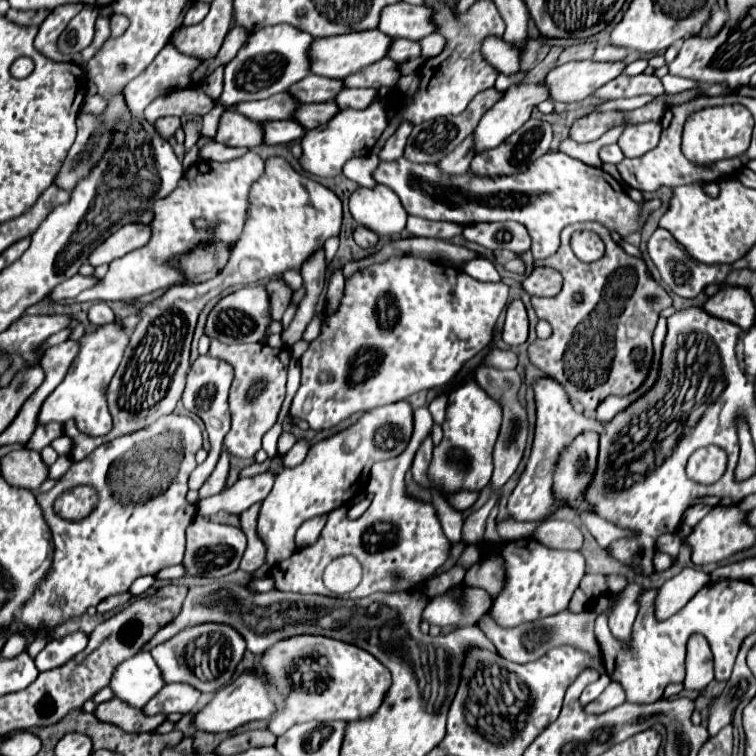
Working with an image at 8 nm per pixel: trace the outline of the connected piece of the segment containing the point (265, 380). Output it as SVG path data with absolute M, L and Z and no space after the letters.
M219 340L211 342L211 358L225 360L235 368L235 380L229 392L229 410L231 410L231 430L225 436L223 446L235 458L255 458L261 450L263 434L277 422L281 404L285 400L285 382L289 366L289 348L269 348L267 344L237 344L227 346Z

